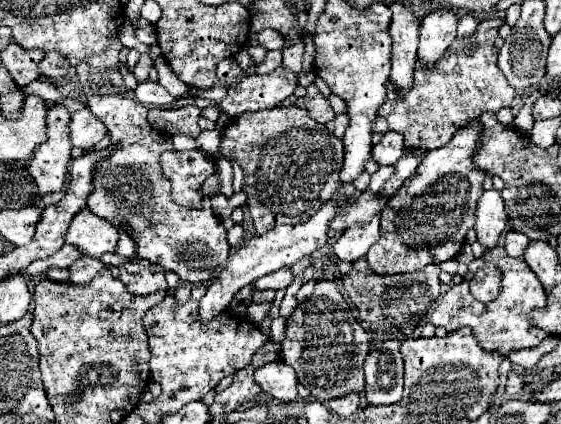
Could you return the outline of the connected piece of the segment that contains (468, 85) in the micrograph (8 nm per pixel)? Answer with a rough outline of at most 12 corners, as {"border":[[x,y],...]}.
{"border":[[503,20],[449,48],[377,114],[405,148],[441,148],[461,124],[511,108],[497,66]]}

